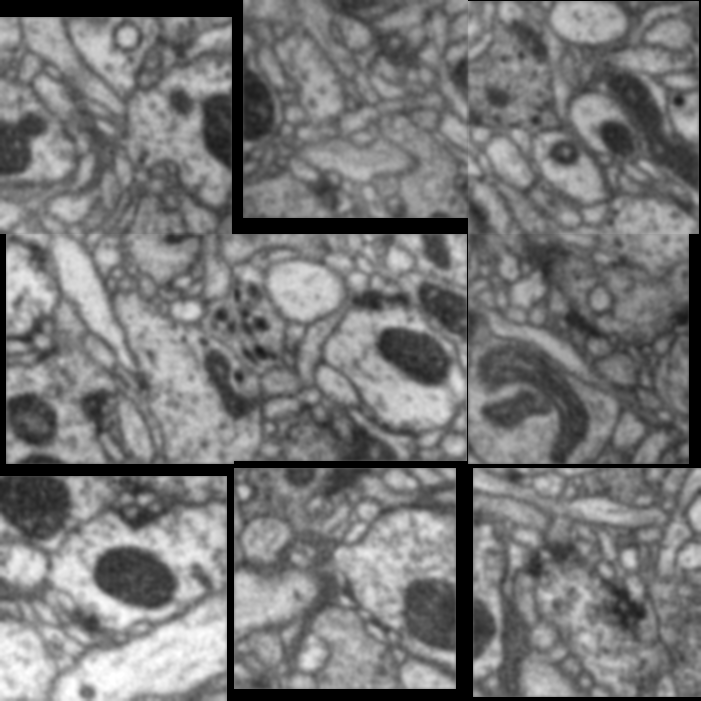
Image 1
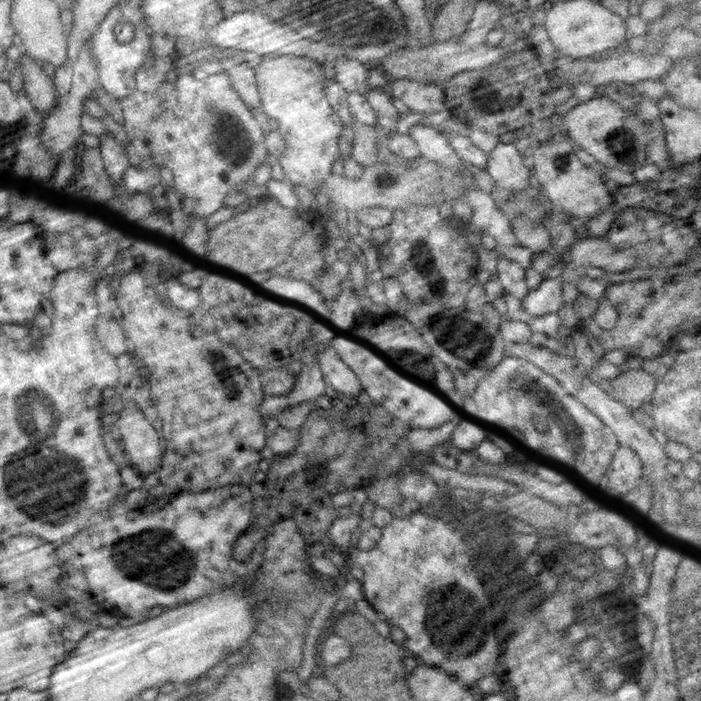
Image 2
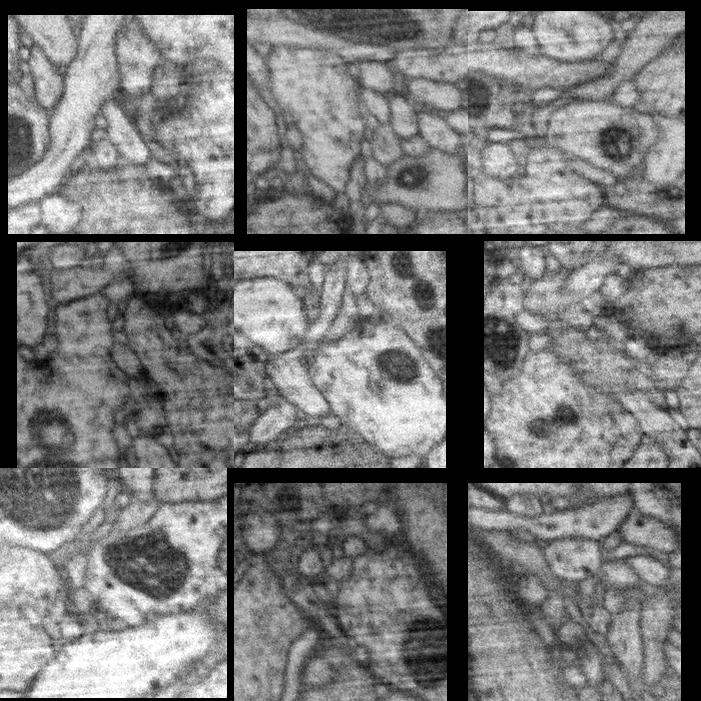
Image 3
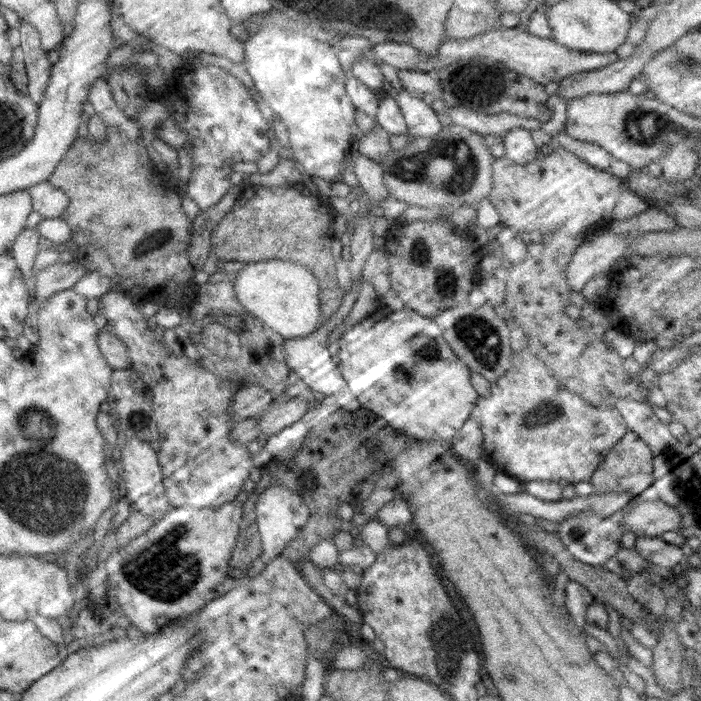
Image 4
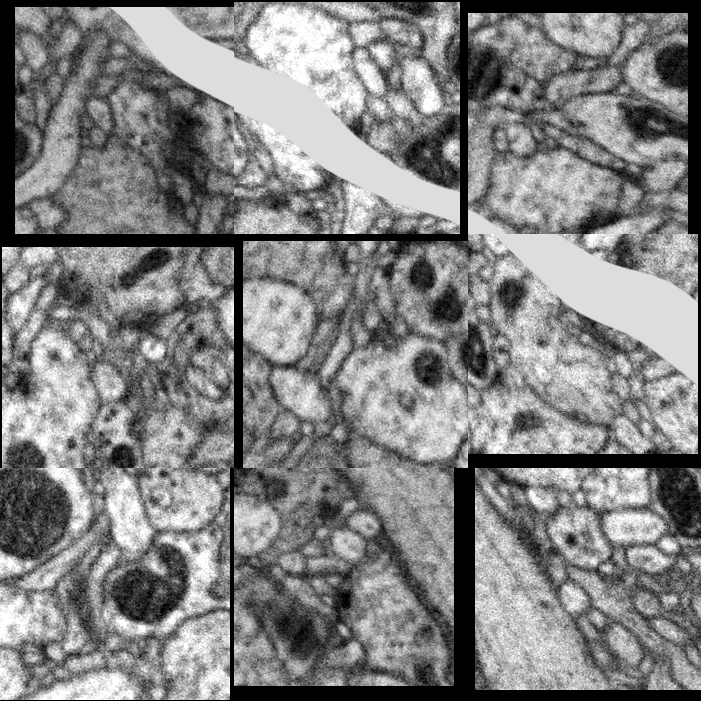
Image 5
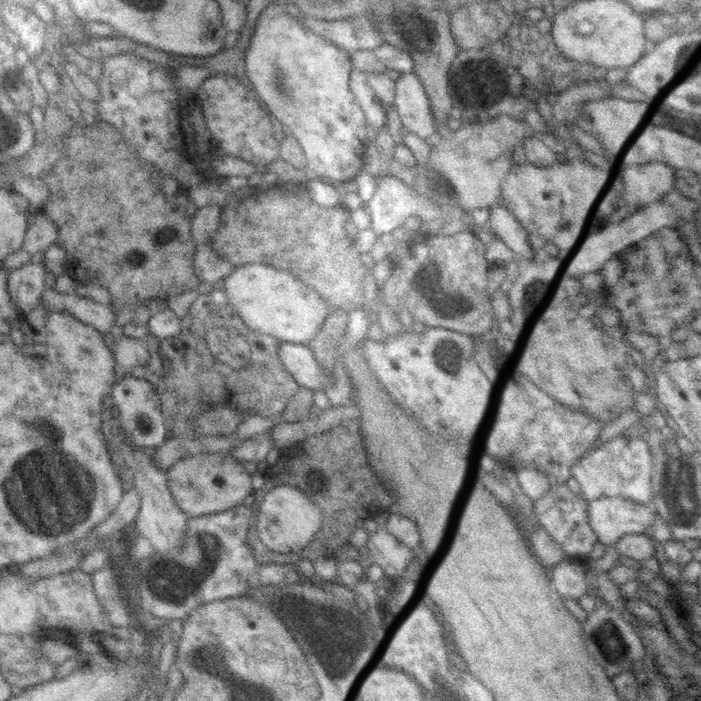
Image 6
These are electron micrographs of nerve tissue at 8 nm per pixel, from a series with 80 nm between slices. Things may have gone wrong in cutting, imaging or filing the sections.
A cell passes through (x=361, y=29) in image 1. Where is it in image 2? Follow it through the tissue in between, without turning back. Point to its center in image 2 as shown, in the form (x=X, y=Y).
(x=353, y=77)

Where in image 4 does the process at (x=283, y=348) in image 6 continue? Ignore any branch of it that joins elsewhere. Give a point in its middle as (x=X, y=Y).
(x=308, y=357)

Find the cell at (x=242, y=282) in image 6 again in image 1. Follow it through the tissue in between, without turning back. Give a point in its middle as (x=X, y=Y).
(x=303, y=291)

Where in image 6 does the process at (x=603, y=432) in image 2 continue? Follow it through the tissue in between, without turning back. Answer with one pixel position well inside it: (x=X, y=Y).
(x=519, y=426)

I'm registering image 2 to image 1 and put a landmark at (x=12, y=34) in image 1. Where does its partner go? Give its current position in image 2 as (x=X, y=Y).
(x=8, y=30)

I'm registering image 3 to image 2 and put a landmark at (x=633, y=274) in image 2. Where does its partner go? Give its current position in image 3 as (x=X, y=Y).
(x=655, y=268)

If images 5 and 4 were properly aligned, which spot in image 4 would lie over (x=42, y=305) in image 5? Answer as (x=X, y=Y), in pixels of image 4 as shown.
(x=49, y=280)

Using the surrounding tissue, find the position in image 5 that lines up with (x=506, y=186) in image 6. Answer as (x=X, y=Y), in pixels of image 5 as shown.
(x=492, y=177)

